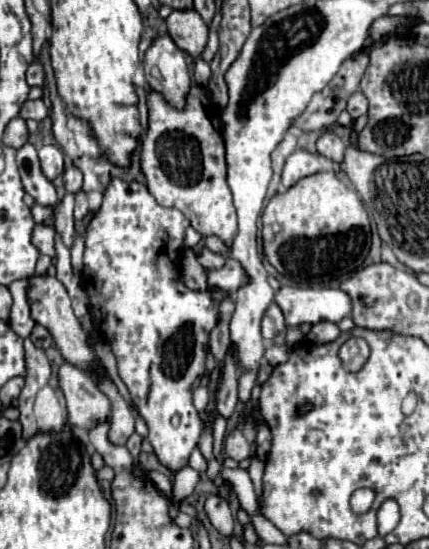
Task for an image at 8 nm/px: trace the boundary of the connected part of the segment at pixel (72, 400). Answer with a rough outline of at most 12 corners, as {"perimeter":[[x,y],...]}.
{"perimeter":[[69,362],[59,368],[69,424],[109,418],[109,398]]}

